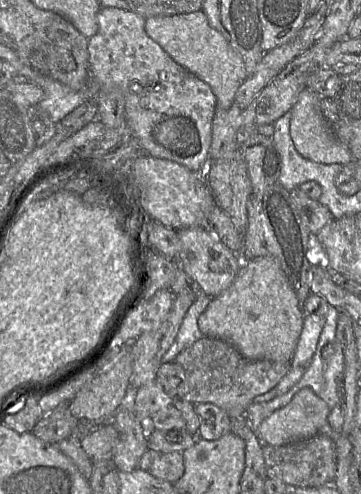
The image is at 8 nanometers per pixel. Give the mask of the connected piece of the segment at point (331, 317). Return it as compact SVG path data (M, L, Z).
M330 305L328 313L325 316L325 325L321 332L316 351L307 365L305 373L285 394L261 403L264 418L267 418L274 411L286 406L298 391L306 387L310 388L318 397L325 401L331 409L341 402L340 388L344 374L344 350L340 341L336 339L338 317L338 310Z

